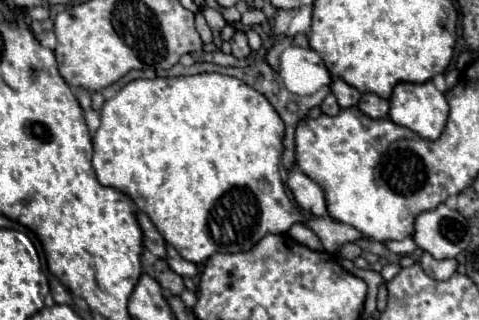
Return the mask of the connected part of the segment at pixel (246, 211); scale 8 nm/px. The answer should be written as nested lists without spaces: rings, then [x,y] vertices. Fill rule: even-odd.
[[[195,74],[195,76],[175,76],[175,78],[153,78],[153,80],[133,80],[127,86],[123,86],[113,98],[109,98],[103,108],[101,108],[101,126],[93,138],[93,168],[97,172],[97,180],[103,186],[111,186],[123,194],[127,194],[135,206],[145,212],[161,236],[165,238],[167,244],[171,244],[185,260],[201,264],[215,252],[243,252],[253,248],[261,236],[273,232],[273,234],[285,234],[293,224],[305,224],[309,226],[321,240],[325,252],[337,254],[337,250],[347,244],[347,242],[357,242],[363,238],[359,230],[355,230],[349,224],[337,222],[333,218],[313,218],[313,216],[303,216],[293,202],[289,200],[281,174],[279,174],[279,162],[283,154],[283,136],[285,136],[285,124],[273,110],[273,106],[265,100],[261,92],[251,88],[249,84],[233,78],[233,76],[223,76],[223,74]]]

